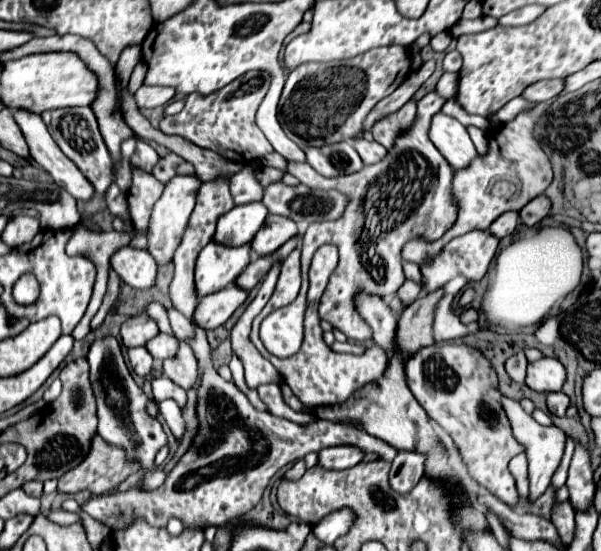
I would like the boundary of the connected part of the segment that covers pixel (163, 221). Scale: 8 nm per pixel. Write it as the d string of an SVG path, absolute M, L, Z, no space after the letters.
M186 175L186 177L174 177L166 187L162 197L154 203L152 209L152 217L150 217L150 225L148 225L148 253L154 257L158 267L164 267L168 263L172 263L174 259L174 249L180 245L182 241L182 233L186 229L186 221L194 209L196 203L196 191L200 187L200 181L194 175Z

